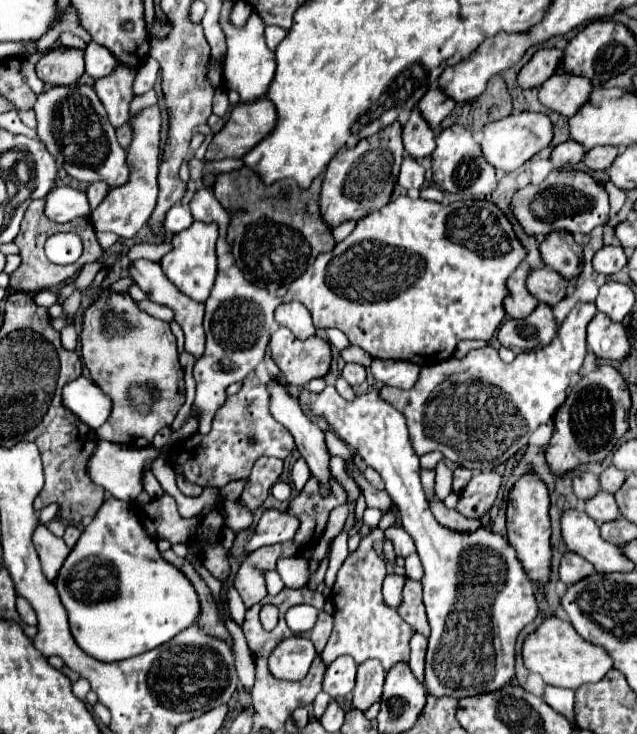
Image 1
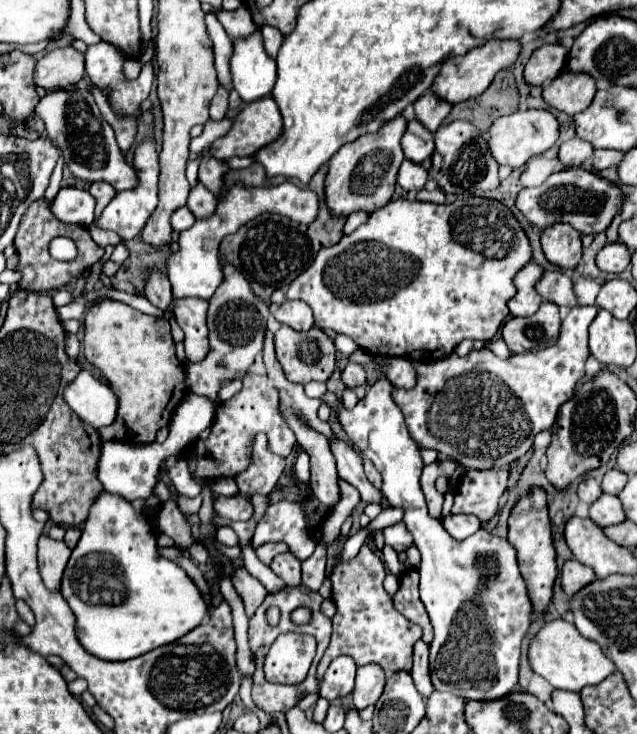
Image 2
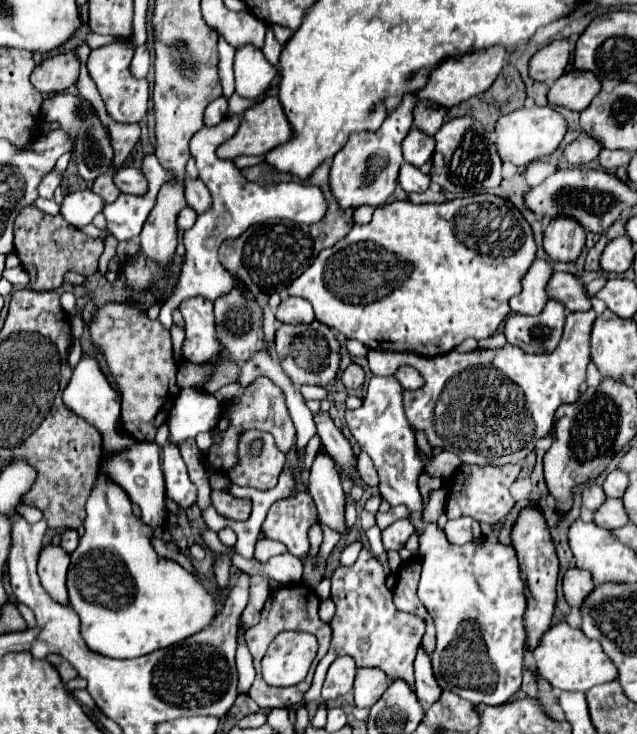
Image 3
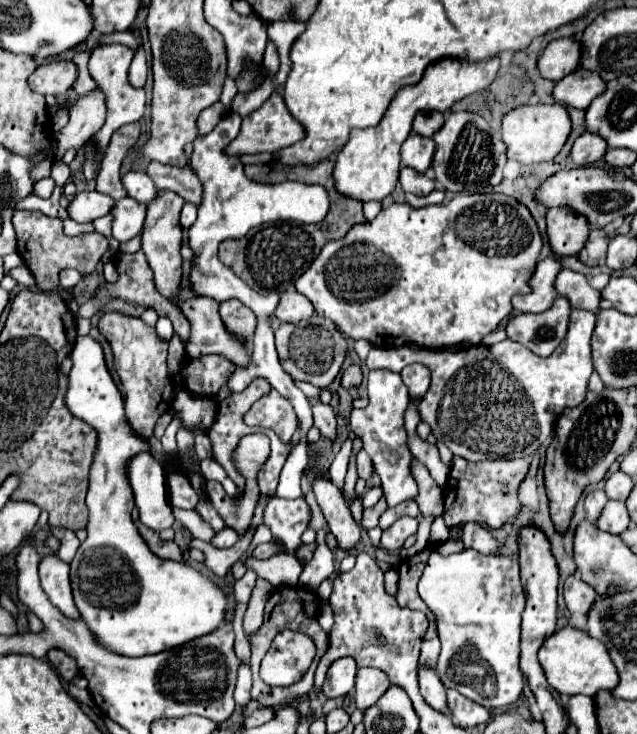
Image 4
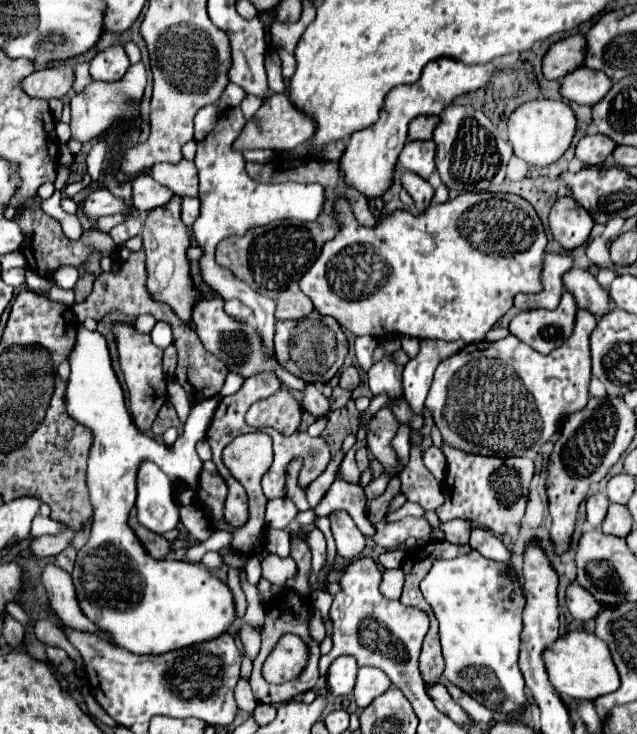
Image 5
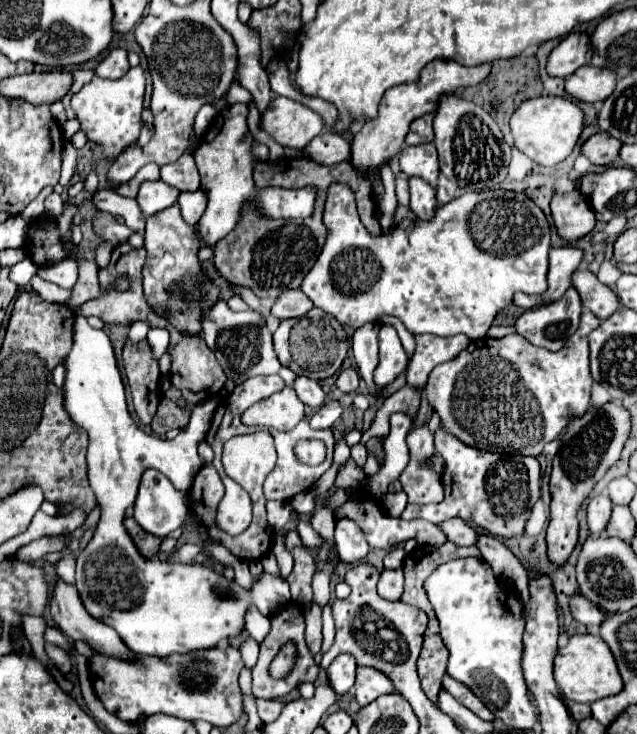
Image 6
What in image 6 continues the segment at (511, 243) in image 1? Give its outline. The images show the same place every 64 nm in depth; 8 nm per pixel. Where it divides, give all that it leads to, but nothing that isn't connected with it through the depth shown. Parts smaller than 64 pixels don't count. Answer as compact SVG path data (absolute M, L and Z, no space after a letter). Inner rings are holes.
M334 182L328 192L326 192L326 204L324 204L324 226L328 230L328 238L324 244L322 254L318 256L314 268L304 276L302 282L302 292L314 302L316 308L322 308L324 312L332 314L342 326L350 326L350 328L360 328L360 324L372 322L382 316L382 314L392 314L398 316L404 326L412 332L412 334L436 334L436 336L454 336L454 334L466 334L470 340L478 340L484 338L494 316L506 308L512 302L514 292L526 292L526 294L544 294L548 290L548 282L546 282L546 274L548 274L548 250L550 250L550 224L544 216L544 212L526 196L520 192L512 192L512 190L488 190L488 192L466 192L460 198L454 198L452 202L438 206L436 216L432 218L432 222L424 222L424 220L402 220L402 224L398 224L392 234L382 234L378 238L370 236L370 232L364 228L364 224L360 222L358 216L356 198L352 190L342 184L342 182Z

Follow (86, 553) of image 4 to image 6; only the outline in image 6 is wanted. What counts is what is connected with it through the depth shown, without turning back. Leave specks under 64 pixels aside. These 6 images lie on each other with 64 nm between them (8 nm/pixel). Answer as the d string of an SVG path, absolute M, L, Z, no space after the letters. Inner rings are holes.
M76 316L74 320L74 344L64 358L64 368L64 406L70 418L90 436L88 480L102 508L96 534L76 560L76 588L86 610L112 626L132 652L164 658L170 654L216 648L220 642L240 636L250 606L256 606L264 616L276 614L286 606L290 602L290 590L288 582L280 576L262 572L252 582L250 590L244 590L238 582L202 564L146 560L136 552L128 532L124 532L124 512L134 504L138 482L148 468L156 468L178 490L188 492L196 472L202 468L196 448L210 428L218 400L212 398L204 400L204 404L196 404L188 428L174 440L148 436L134 424L126 408L124 384L110 338L102 330L94 330L84 316Z

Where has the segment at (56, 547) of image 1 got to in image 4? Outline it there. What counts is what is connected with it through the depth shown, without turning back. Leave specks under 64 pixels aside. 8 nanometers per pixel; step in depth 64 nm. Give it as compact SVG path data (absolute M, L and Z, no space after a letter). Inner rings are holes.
M48 554L42 558L40 566L40 584L50 598L50 602L66 616L72 620L80 618L80 612L72 600L72 588L70 588L70 578L68 578L68 564L62 560L56 560L56 554Z

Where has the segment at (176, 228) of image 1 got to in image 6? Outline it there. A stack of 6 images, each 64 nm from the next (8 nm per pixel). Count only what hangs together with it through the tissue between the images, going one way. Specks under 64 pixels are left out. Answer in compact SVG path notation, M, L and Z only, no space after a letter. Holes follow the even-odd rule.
M198 188L194 192L182 192L180 198L178 198L178 204L182 208L182 218L188 222L188 224L198 224L198 220L202 218L204 210L206 210L206 194L204 194L204 188Z

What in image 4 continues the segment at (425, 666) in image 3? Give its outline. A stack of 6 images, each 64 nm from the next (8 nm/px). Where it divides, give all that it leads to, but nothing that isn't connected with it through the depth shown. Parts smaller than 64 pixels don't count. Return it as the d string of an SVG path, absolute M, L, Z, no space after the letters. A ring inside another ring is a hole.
M420 668L418 672L420 672L420 692L422 692L422 696L428 700L428 704L432 708L436 708L438 712L448 716L450 708L448 708L448 702L446 702L446 688L442 686L436 672L428 672L428 668Z

